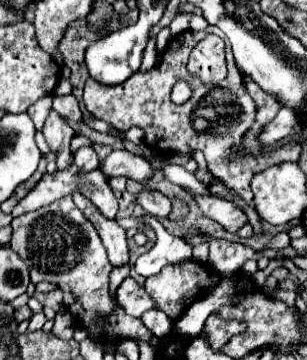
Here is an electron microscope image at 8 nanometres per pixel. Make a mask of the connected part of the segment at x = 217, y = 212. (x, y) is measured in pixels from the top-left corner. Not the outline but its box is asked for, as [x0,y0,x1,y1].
[194,196,248,232]

